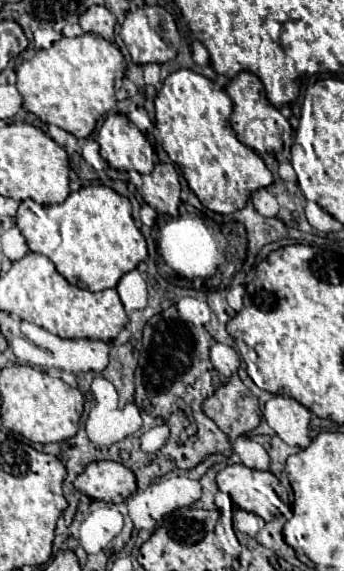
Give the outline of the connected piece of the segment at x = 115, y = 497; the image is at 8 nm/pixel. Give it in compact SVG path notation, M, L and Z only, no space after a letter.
M93 461L75 479L75 489L107 503L123 503L137 491L135 475L117 461Z

